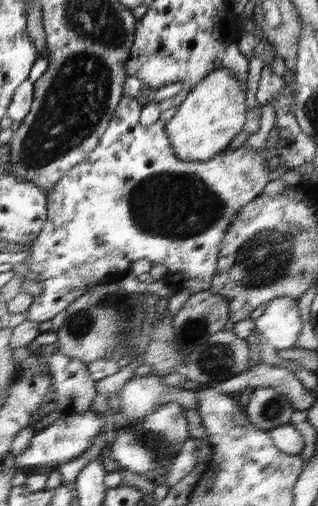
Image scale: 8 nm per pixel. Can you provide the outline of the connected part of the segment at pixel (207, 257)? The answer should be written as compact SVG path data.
M123 95L119 101L111 122L107 125L105 132L99 139L99 144L91 151L85 160L76 164L63 178L60 178L52 189L47 193L48 217L44 222L38 237L31 242L28 250L29 259L25 262L28 272L39 274L40 290L35 294L31 306L27 310L27 320L45 322L65 310L79 295L87 292L91 286L107 283L119 283L122 276L129 274L131 264L137 260L149 260L153 265L163 264L177 274L191 274L191 276L214 276L216 264L219 258L221 241L225 231L229 228L234 216L243 208L244 204L249 204L253 199L259 198L263 194L265 186L270 182L269 173L272 171L268 167L266 160L259 155L261 149L248 146L240 148L223 149L219 154L206 161L181 160L171 146L167 131L166 122L157 121L155 124L143 126L140 123L141 102L135 98Z

